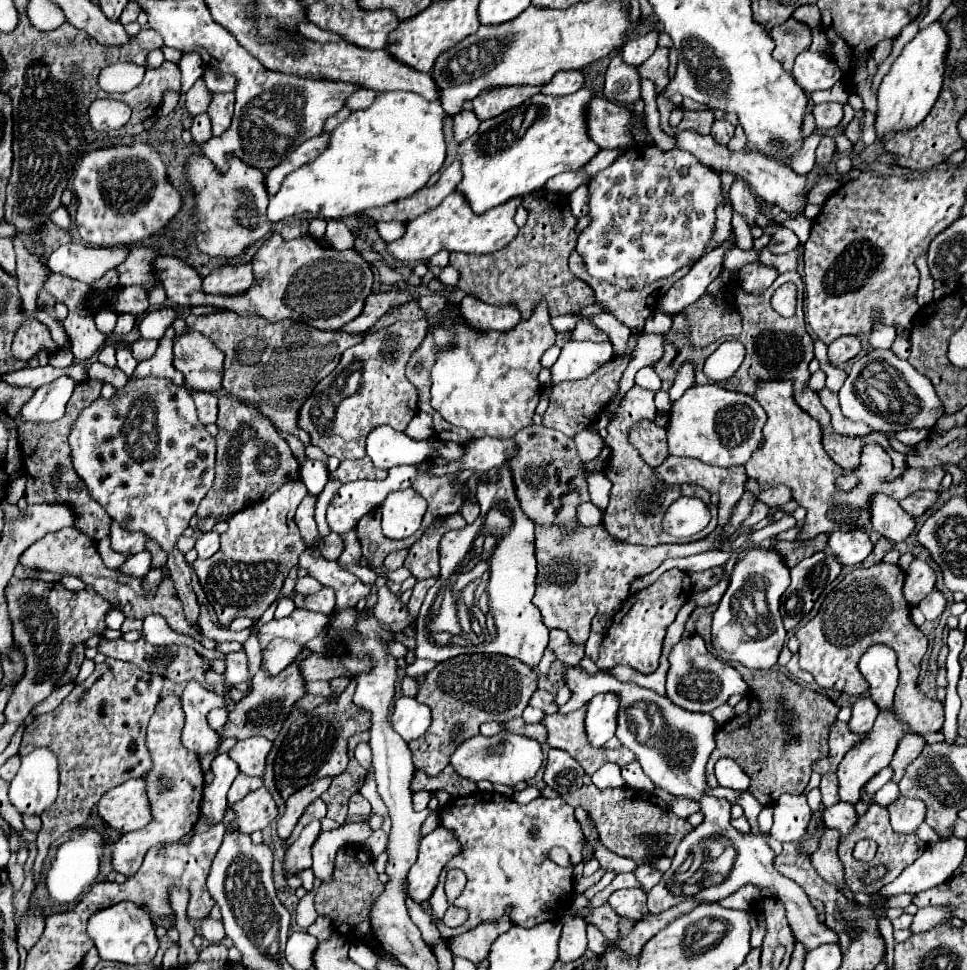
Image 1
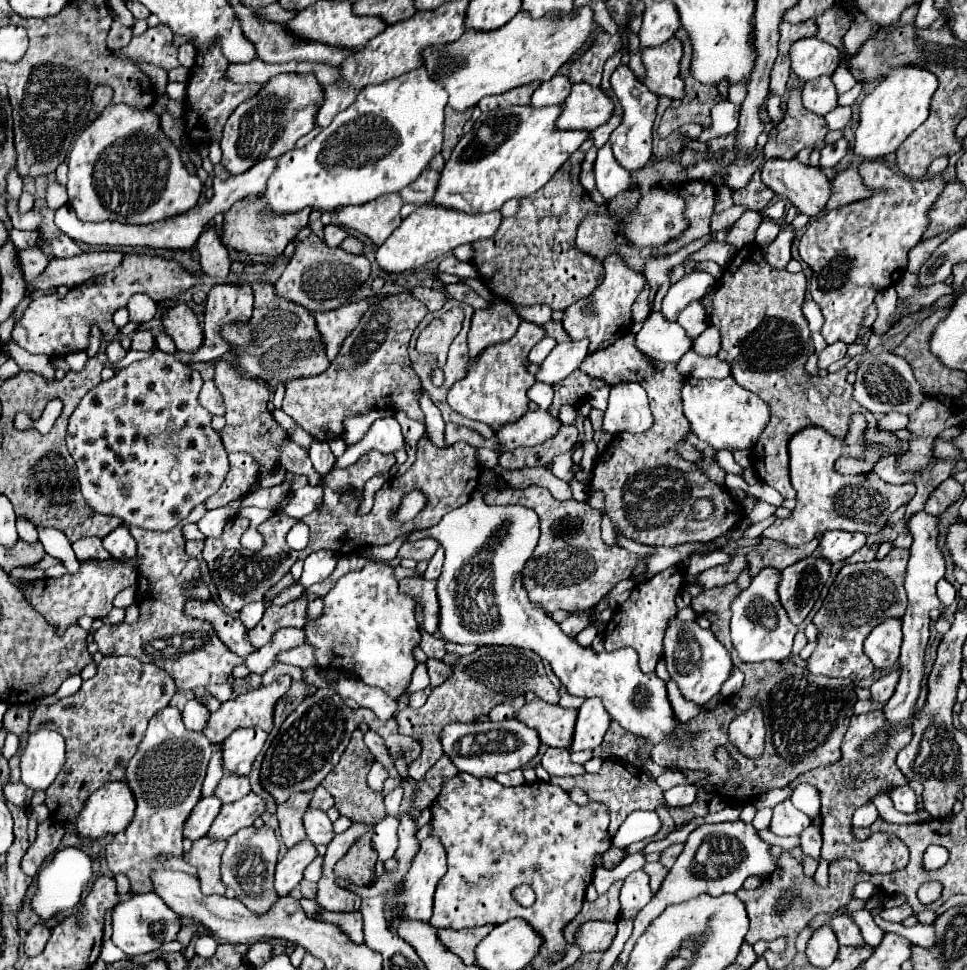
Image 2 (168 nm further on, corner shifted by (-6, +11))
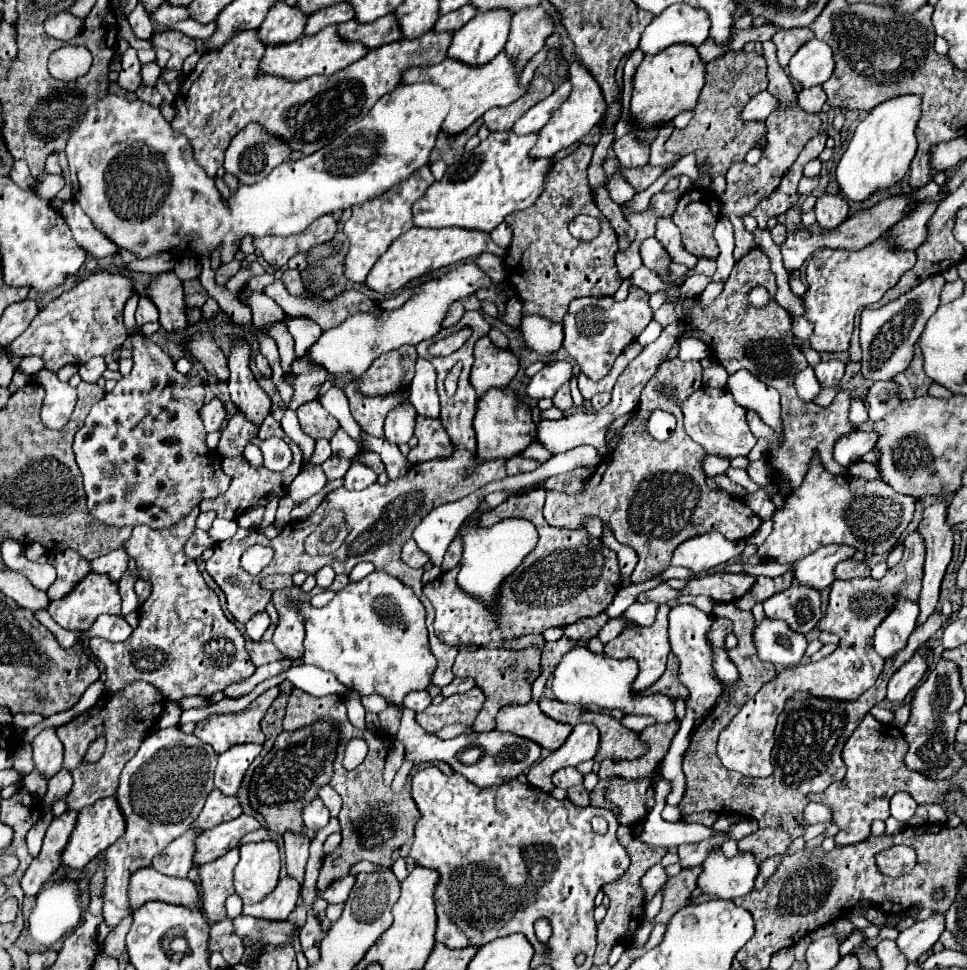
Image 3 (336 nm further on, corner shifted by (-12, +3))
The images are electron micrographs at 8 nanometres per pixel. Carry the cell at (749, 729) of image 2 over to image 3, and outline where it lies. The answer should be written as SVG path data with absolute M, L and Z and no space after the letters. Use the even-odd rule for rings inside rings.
M912 532L904 540L904 556L902 560L886 572L884 578L876 580L854 578L854 580L834 580L830 590L830 602L826 616L818 622L820 630L836 632L840 638L838 648L822 658L820 662L798 664L794 668L778 672L778 678L764 684L760 692L744 704L744 708L734 716L734 720L722 730L718 738L718 756L722 764L730 770L736 770L744 776L770 776L772 762L770 752L774 746L774 728L780 708L784 708L784 700L792 696L792 692L808 690L814 696L824 696L832 700L856 700L862 692L866 692L882 672L884 660L876 656L872 648L872 636L878 624L892 612L898 598L906 598L918 602L922 588L922 568L924 568L924 542L918 532Z

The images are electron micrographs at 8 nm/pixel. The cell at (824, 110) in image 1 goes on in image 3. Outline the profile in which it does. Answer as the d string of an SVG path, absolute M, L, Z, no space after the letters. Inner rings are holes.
M812 86L812 88L806 88L806 90L798 92L798 102L800 102L800 108L804 112L820 114L822 106L826 104L826 94L824 94L822 86Z

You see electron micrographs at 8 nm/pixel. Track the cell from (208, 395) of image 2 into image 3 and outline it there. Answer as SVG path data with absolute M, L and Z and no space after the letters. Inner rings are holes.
M212 398L210 402L206 402L202 408L200 408L200 416L204 420L204 428L208 432L216 432L222 428L224 420L228 420L228 412L224 408L224 404L218 400L218 398Z

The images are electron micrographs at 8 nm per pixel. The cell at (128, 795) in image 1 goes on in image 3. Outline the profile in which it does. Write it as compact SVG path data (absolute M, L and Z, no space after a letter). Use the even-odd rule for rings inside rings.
M114 796L96 800L92 806L84 808L78 814L76 828L74 828L74 832L70 836L70 842L68 842L68 848L64 850L64 856L62 856L62 864L70 866L70 868L84 868L94 856L98 856L102 850L110 848L124 834L124 830L126 830L124 822L126 820L124 820L122 808L120 808L120 804Z

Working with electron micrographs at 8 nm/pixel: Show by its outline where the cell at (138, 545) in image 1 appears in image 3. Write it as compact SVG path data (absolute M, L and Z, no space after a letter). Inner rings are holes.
M116 548L96 560L92 560L92 570L100 574L110 574L112 580L120 580L122 574L128 570L128 552L124 548Z

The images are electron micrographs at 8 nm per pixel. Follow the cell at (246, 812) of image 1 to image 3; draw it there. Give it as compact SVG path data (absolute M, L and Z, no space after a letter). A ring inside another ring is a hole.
M242 814L234 820L222 822L216 828L210 828L202 832L202 836L196 840L196 854L194 864L206 864L220 856L224 856L228 850L236 848L242 836L246 836L252 830L258 830L260 822L254 816Z

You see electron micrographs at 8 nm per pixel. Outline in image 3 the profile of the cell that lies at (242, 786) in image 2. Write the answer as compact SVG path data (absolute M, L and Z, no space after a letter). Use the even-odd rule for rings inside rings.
M212 790L200 816L196 818L196 824L192 826L208 830L220 822L238 818L240 814L242 814L242 804L238 802L236 796L224 796L220 790Z

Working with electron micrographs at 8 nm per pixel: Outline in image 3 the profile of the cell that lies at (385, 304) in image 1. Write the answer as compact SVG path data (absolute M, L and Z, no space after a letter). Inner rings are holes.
M308 358L296 360L292 366L294 366L292 372L296 374L296 380L292 382L294 396L292 396L290 408L296 410L300 404L314 400L318 396L318 390L322 386L322 382L330 380L332 376L324 370L324 366L316 364L316 362L308 360Z

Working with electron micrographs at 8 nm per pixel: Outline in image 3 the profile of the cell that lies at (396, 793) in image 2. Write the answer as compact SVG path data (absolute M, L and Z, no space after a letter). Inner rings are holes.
M404 760L402 768L396 772L396 778L394 778L392 786L390 786L394 794L400 794L400 792L404 792L404 786L406 786L406 780L408 780L408 774L410 774L410 770L412 770L412 762Z

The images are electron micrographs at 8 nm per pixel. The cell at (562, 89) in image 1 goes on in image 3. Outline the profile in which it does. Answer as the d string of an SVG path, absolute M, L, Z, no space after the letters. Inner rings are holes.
M564 80L548 98L544 98L542 102L538 102L532 110L528 110L514 126L514 132L538 132L544 128L544 124L552 118L552 114L562 106L562 102L570 96L572 92L572 84L568 80Z

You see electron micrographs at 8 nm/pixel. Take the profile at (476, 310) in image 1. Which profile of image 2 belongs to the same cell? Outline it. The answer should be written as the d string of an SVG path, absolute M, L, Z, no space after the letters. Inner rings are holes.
M494 302L488 310L476 310L468 332L470 360L474 362L488 346L510 340L518 330L518 314L504 302Z

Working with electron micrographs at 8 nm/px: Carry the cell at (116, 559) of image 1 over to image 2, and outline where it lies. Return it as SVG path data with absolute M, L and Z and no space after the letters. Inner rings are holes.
M82 538L82 540L74 542L74 552L76 552L76 558L80 562L108 560L110 558L110 554L102 548L102 540L100 538Z

